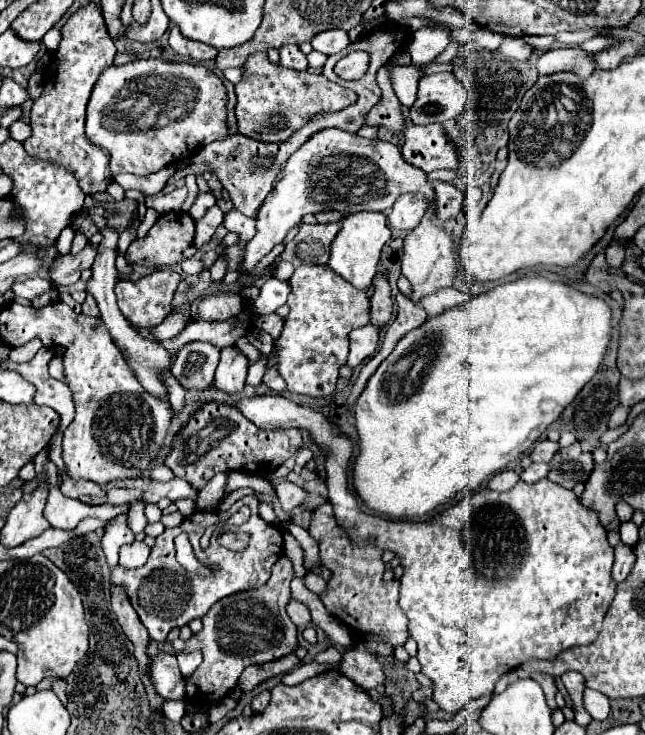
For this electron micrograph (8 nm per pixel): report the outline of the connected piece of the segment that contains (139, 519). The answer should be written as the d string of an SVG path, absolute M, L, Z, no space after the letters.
M139 498L132 503L132 507L128 512L128 526L135 535L144 532L148 520L144 515L143 499Z

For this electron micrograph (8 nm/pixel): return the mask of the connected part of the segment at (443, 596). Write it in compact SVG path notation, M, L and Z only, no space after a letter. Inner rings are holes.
M282 395L244 397L236 401L234 407L260 429L308 429L312 441L326 455L326 485L338 523L354 541L374 537L380 549L394 551L400 557L404 565L400 607L408 615L410 637L418 643L416 657L422 665L422 673L434 681L432 699L442 711L454 715L468 701L492 695L494 685L504 673L518 669L530 659L554 661L558 653L570 647L590 645L590 641L598 637L602 619L616 593L616 583L610 577L614 549L608 545L606 529L600 525L598 515L584 507L574 491L554 485L548 479L540 479L532 485L518 481L504 493L482 489L470 499L446 509L440 519L422 523L388 521L360 511L346 479L354 443L340 435L336 425L322 413L296 405Z

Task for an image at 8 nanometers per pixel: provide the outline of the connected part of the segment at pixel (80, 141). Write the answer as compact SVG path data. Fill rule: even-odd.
M90 3L72 13L72 17L62 27L62 41L58 51L54 53L52 67L46 69L46 83L42 83L42 95L34 101L30 111L32 135L22 143L30 155L54 161L74 173L80 189L86 195L104 193L106 187L112 183L108 153L86 139L84 117L92 87L100 77L98 73L102 73L114 61L114 55L116 47L106 31L100 9ZM100 161L104 163L104 169L94 167Z

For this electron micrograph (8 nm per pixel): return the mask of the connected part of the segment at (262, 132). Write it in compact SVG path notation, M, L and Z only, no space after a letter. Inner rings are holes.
M252 53L242 67L242 81L238 83L238 133L262 141L262 143L282 143L288 141L292 133L302 129L318 113L342 111L356 101L356 93L328 81L320 73L292 71L270 63L268 55Z

